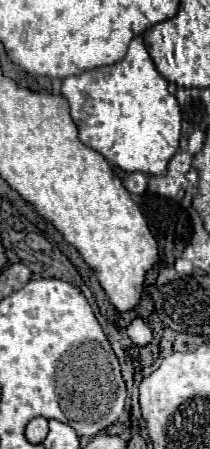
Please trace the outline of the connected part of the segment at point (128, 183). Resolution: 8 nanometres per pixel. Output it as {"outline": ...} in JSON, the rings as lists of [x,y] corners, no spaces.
{"outline":[[[140,171],[128,173],[128,175],[124,177],[124,187],[126,187],[130,193],[134,193],[134,195],[142,195],[142,193],[146,191],[146,185],[148,185],[148,179],[146,179],[146,175],[140,173]]]}

